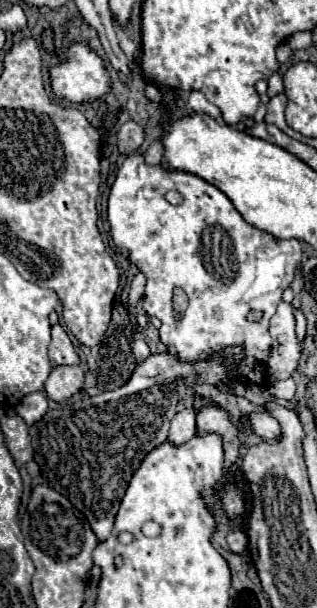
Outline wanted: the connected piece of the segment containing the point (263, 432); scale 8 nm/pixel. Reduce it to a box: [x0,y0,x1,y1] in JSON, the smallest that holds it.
[248,409,280,441]

